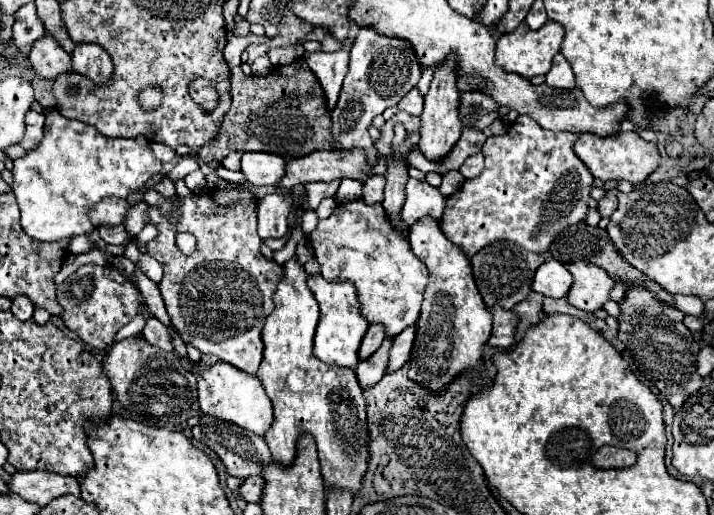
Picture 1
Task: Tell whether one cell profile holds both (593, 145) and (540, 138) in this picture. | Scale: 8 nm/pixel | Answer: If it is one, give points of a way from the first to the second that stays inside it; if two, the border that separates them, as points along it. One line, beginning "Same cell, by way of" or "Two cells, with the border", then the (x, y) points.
Two cells, with the border (578, 135), (577, 141), (573, 144), (573, 150), (595, 178)

